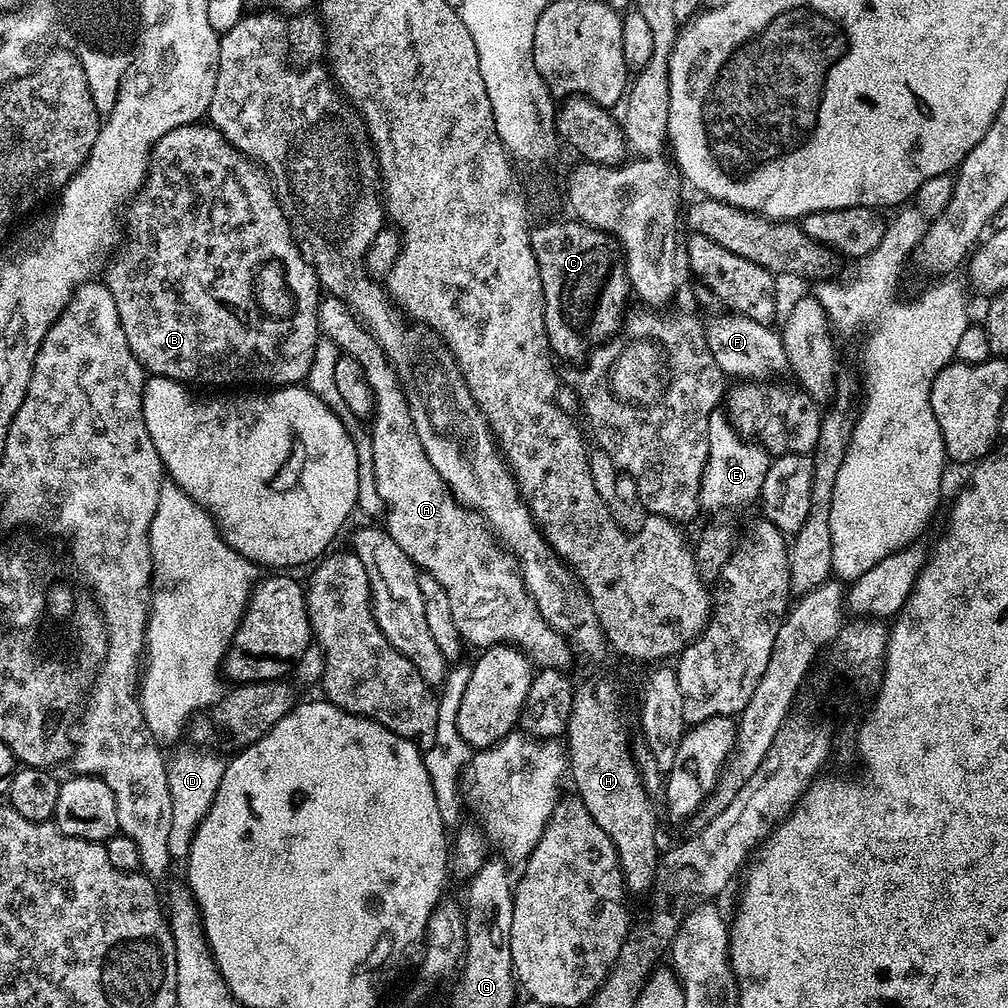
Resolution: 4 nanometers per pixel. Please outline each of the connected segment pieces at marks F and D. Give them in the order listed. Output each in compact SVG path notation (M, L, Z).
M739 314L716 316L706 324L708 345L714 354L714 362L718 362L725 377L736 378L776 378L789 371L788 355L784 349L784 341L775 327L754 322L754 318L746 318Z
M200 746L184 748L176 757L167 761L168 769L168 797L170 798L170 842L168 853L173 861L183 861L188 855L194 834L206 818L210 806L214 802L214 794L218 794L218 782L222 782L225 757L215 756L212 750L205 750Z

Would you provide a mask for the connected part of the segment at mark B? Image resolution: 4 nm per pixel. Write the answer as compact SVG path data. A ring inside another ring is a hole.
M203 123L183 124L170 130L152 148L148 158L148 179L132 197L126 208L126 236L128 241L119 249L120 260L116 260L108 268L106 283L114 298L114 306L118 306L118 318L122 322L122 330L126 334L126 342L144 367L145 373L180 383L196 386L200 377L210 384L268 384L264 386L296 386L307 381L310 362L314 362L316 344L322 338L320 320L316 311L320 308L322 285L316 275L316 269L306 257L300 253L296 240L292 237L292 228L284 217L282 209L276 205L278 199L274 191L273 181L267 172L256 163L243 156L221 132ZM252 262L270 262L266 268L249 270ZM249 276L256 276L258 282L248 282Z

